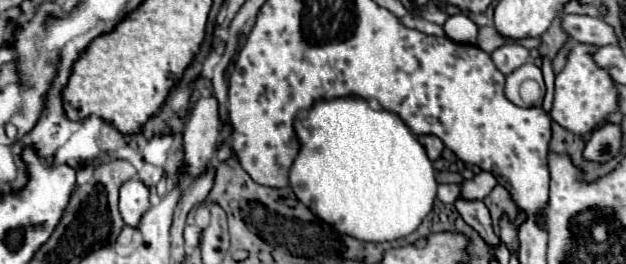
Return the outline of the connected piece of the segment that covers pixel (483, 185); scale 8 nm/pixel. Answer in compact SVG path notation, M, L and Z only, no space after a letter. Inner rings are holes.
M481 171L471 181L465 181L461 185L461 195L459 197L467 199L467 201L483 201L495 185L497 185L497 179L489 171Z

